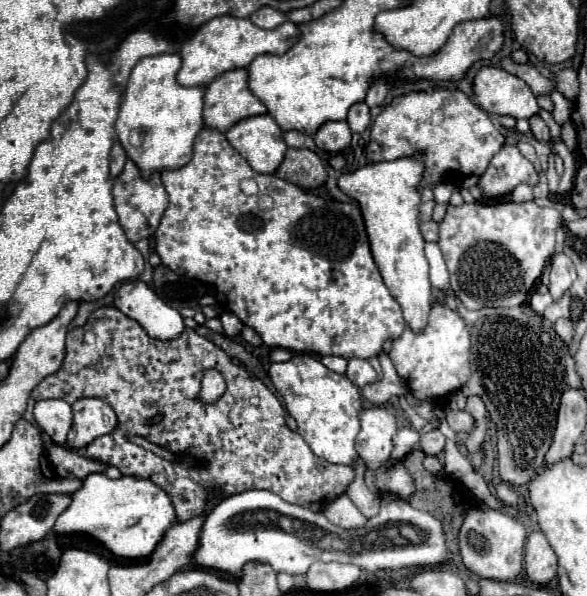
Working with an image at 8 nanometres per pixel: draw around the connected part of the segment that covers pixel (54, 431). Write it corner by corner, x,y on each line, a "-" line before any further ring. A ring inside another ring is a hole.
39,400
33,410
39,428
59,446
65,444
67,432
71,428
71,406
65,400

